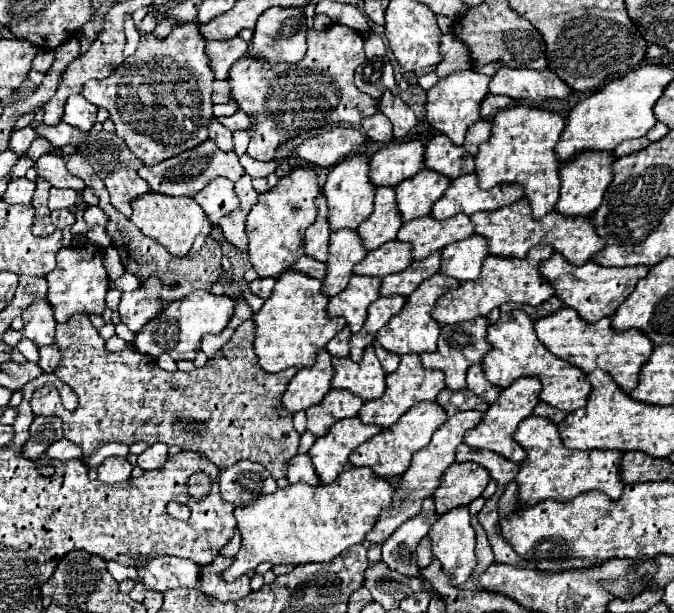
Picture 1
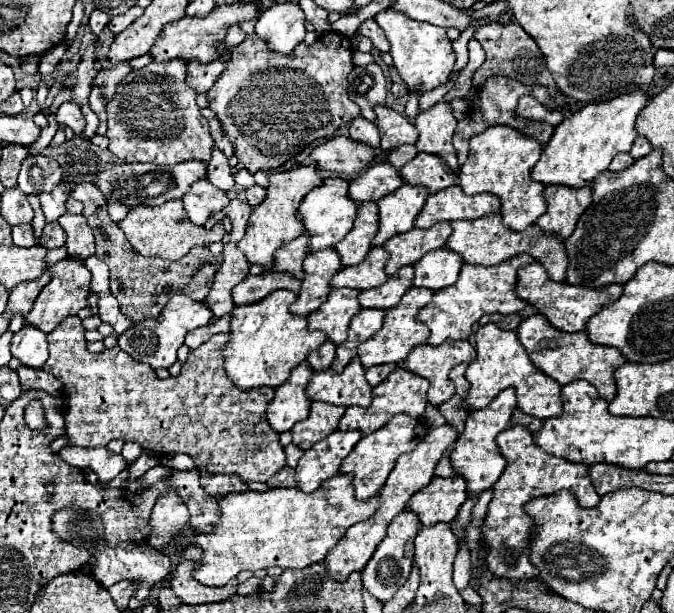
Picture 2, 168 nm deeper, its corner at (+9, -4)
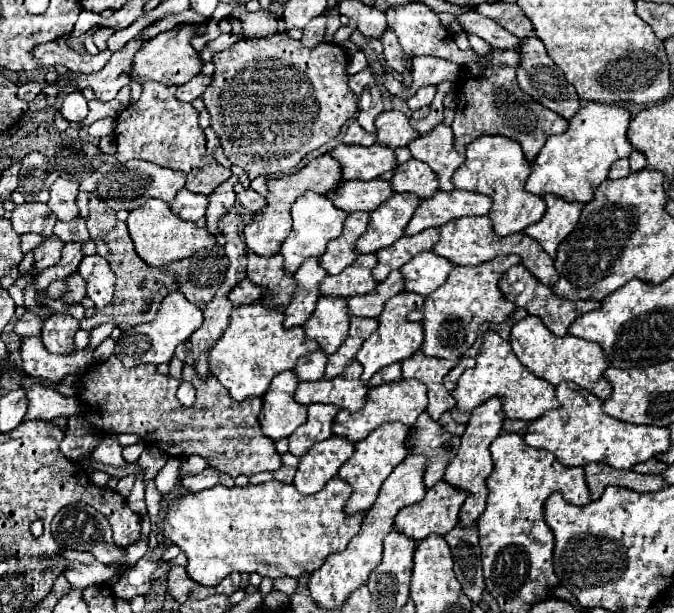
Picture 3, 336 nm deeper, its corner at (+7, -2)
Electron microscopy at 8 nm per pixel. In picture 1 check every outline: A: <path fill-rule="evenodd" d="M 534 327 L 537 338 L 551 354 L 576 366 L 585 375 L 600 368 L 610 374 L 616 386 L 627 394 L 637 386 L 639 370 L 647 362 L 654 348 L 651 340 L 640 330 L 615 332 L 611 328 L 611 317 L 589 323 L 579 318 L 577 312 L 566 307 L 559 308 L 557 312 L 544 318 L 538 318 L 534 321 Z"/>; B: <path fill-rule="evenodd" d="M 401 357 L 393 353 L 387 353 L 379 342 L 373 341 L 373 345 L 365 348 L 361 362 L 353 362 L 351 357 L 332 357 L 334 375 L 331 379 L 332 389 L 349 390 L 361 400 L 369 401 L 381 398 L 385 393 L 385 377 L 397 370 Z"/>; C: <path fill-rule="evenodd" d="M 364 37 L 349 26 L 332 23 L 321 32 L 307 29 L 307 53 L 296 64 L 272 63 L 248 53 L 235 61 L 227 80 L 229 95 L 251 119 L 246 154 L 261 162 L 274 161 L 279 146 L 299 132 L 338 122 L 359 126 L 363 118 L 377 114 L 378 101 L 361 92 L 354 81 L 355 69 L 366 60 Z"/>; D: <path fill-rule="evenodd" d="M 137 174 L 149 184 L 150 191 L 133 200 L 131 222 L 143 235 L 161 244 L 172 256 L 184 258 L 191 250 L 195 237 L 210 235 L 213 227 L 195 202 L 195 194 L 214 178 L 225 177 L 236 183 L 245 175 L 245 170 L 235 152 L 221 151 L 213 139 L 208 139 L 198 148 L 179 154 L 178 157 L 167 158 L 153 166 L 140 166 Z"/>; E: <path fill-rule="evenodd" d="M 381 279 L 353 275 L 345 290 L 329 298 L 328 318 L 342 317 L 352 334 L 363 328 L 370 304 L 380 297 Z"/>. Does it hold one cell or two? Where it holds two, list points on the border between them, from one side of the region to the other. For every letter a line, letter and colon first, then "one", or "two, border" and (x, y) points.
A: one
B: two, border (373, 345), (372, 348), (380, 366), (386, 374)
C: one
D: two, border (150, 191), (167, 196), (193, 197)
E: one

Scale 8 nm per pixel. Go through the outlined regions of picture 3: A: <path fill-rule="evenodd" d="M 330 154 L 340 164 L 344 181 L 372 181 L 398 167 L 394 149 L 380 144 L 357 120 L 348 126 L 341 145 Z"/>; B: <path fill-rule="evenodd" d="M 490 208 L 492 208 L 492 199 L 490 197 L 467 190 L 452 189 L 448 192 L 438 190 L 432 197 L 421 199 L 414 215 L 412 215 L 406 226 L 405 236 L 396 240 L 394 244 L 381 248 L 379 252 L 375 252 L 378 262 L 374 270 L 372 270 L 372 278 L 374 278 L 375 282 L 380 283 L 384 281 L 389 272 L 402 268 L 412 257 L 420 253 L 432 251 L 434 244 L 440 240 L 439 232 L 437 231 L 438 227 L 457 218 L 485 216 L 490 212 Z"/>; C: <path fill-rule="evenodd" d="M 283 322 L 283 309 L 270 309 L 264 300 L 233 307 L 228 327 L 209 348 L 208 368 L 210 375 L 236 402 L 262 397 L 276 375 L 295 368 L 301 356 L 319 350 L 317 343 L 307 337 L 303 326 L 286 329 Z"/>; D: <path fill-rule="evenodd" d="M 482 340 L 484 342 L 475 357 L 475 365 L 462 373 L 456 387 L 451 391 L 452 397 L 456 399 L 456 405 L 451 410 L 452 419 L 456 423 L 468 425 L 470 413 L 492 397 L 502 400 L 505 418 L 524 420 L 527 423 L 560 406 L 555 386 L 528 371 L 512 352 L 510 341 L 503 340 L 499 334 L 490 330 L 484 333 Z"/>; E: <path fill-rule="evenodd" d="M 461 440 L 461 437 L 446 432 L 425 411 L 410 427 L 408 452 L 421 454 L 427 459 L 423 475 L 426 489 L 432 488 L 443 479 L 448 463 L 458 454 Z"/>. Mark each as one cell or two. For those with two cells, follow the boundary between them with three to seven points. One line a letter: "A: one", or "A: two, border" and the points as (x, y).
A: two, border (377, 141), (364, 146), (359, 144), (341, 144)
B: two, border (436, 228), (427, 227), (413, 235), (405, 235)
C: one
D: one
E: one

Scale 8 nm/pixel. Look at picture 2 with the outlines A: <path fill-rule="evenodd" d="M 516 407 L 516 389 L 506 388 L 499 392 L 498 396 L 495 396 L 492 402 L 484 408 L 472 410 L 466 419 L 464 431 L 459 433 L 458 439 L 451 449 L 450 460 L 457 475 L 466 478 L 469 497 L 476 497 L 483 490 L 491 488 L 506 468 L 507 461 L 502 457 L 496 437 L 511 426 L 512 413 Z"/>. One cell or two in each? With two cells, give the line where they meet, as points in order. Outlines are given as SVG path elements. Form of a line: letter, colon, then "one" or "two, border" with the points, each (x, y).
A: one

